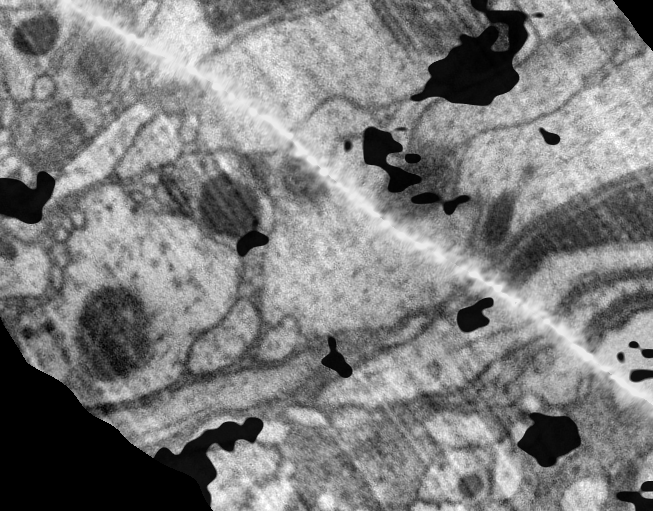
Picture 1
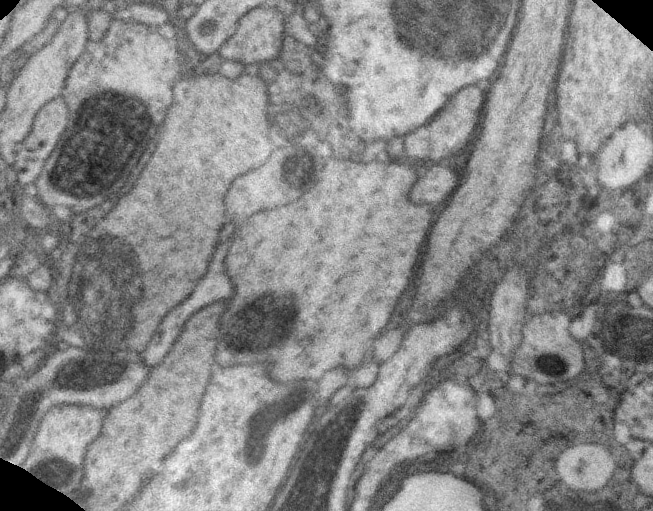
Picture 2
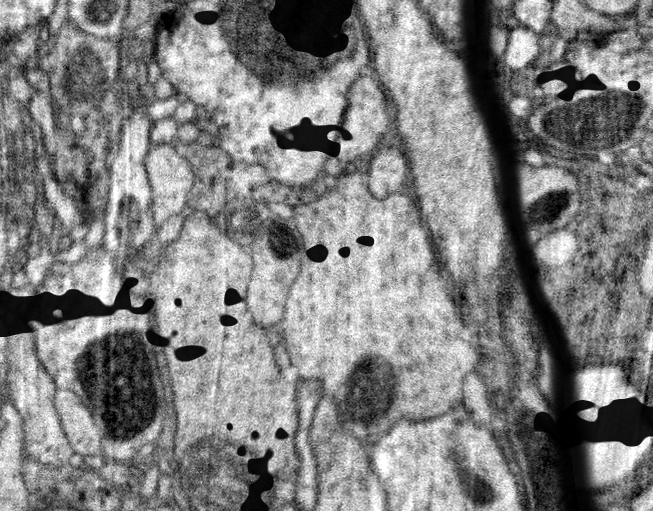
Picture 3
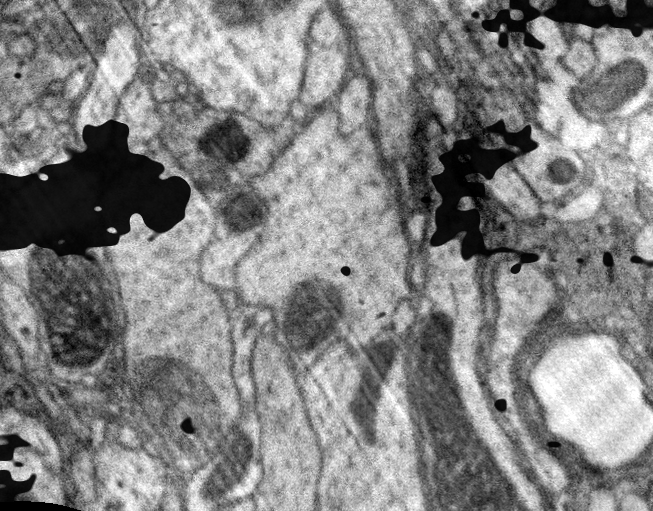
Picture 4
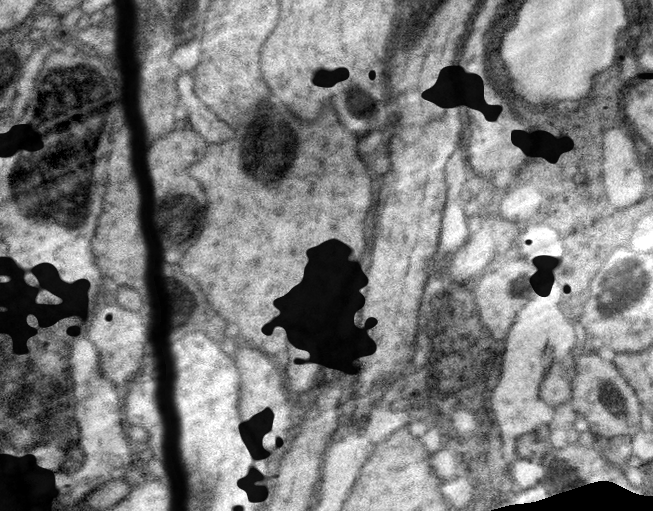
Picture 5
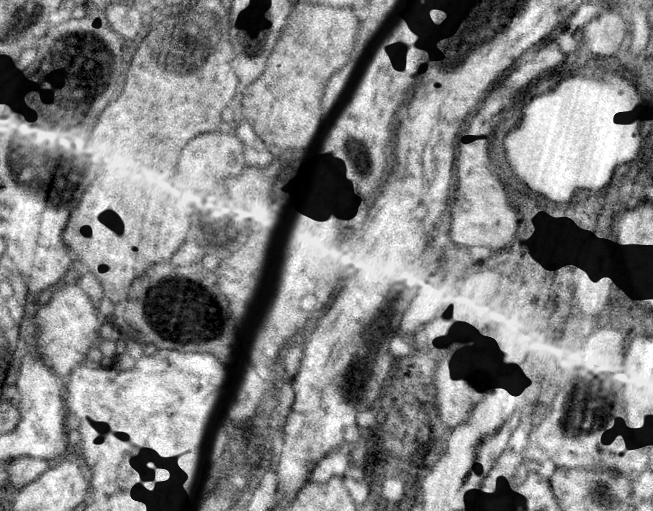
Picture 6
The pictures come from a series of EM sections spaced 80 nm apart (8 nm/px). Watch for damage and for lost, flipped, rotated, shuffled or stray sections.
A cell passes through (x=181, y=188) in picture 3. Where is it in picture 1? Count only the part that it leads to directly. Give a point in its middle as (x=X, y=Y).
(x=156, y=144)

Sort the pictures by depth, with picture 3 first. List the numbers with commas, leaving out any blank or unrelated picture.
3, 2, 4, 1, 5, 6

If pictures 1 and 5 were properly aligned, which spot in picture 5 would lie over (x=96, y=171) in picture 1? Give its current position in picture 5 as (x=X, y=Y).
(x=105, y=392)

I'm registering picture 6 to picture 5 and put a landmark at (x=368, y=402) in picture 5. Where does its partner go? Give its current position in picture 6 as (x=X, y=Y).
(x=305, y=444)

